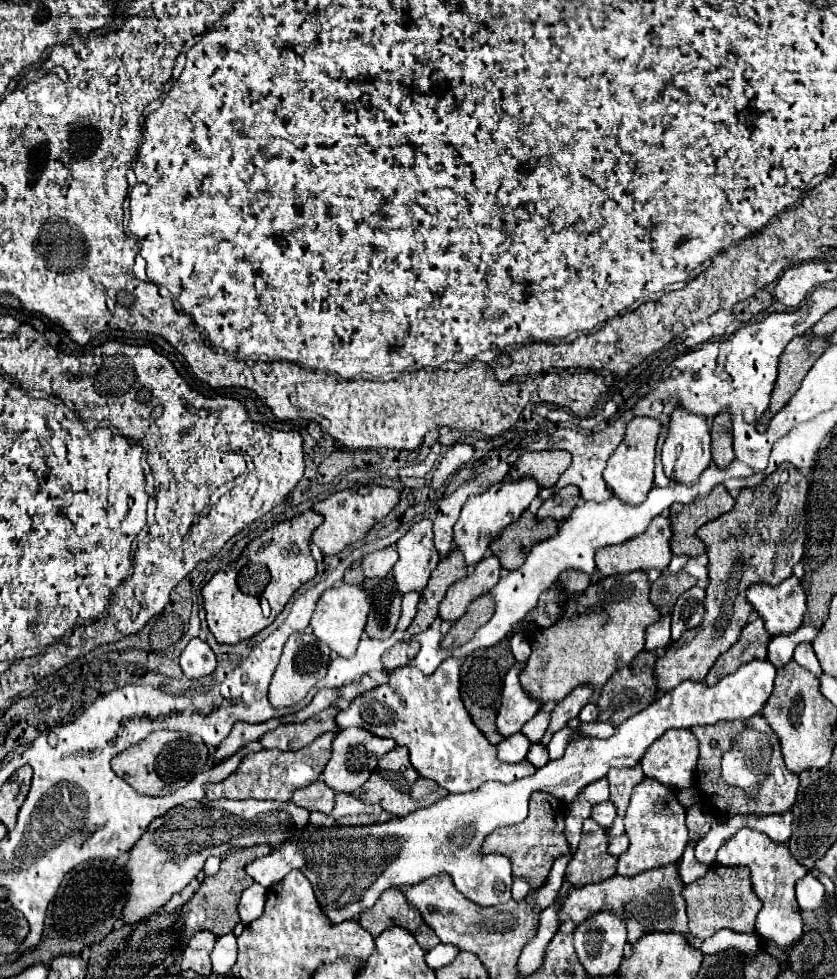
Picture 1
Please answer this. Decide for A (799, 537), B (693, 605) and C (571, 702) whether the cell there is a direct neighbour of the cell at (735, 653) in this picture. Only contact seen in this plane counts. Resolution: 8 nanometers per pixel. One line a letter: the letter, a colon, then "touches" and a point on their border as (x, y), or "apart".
A: touches (728, 648)
B: apart
C: apart

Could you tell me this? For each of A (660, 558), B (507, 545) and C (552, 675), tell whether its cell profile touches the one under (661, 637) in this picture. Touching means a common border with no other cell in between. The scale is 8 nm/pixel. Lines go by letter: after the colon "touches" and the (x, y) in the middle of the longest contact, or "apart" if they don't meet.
A: apart
B: apart
C: touches (646, 628)

